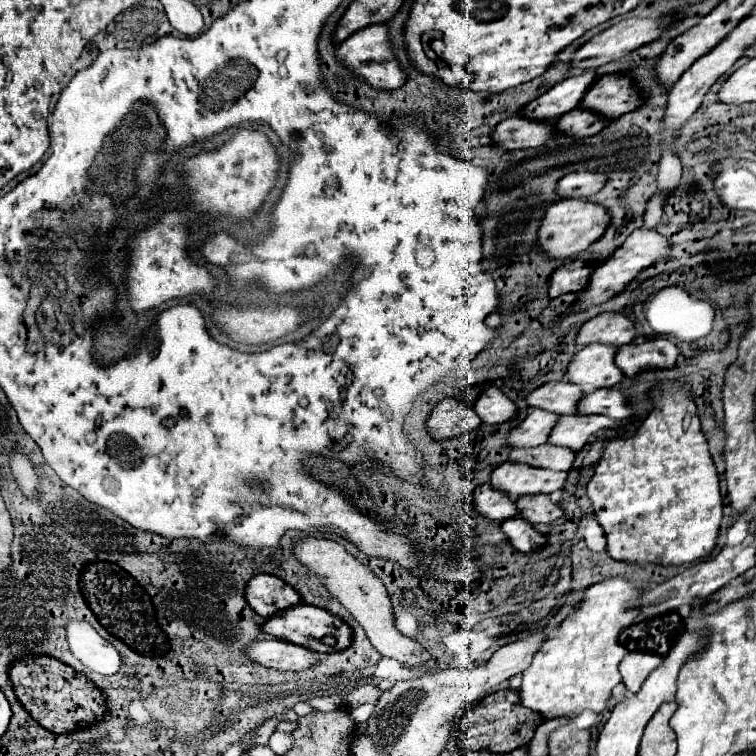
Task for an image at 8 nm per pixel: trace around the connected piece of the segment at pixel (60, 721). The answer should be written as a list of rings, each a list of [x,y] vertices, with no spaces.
[[[21,656],[11,664],[9,678],[21,706],[53,734],[67,734],[81,726],[95,724],[105,714],[105,698],[95,684],[53,656]]]

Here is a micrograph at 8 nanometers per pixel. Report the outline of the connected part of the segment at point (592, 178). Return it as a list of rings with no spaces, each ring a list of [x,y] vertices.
[[[601,172],[567,174],[557,182],[555,194],[559,198],[583,198],[583,200],[587,200],[603,188],[605,180],[607,180],[607,176]]]

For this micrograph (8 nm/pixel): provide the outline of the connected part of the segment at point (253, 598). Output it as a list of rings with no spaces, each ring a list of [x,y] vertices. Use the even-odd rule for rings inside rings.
[[[255,574],[245,588],[247,604],[263,618],[299,604],[299,594],[283,580],[269,574]]]

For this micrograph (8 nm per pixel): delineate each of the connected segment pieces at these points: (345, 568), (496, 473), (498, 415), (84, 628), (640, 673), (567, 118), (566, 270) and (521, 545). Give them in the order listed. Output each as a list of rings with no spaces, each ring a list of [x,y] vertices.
[[[313,536],[297,538],[293,542],[293,556],[311,574],[319,576],[319,580],[327,588],[327,592],[331,592],[331,596],[335,596],[351,612],[351,616],[363,626],[369,642],[381,652],[381,656],[395,658],[399,664],[403,664],[407,668],[415,668],[429,658],[429,652],[419,642],[405,638],[395,628],[391,600],[387,596],[383,582],[371,572],[371,568],[367,568],[355,556],[351,556],[341,544],[327,540],[327,538],[313,538]]]
[[[503,462],[491,472],[489,484],[491,488],[507,492],[517,500],[519,496],[527,494],[551,494],[555,490],[561,490],[565,478],[567,472],[553,472],[553,470],[533,468],[527,464]]]
[[[483,386],[473,410],[481,418],[483,424],[501,424],[515,416],[517,406],[495,386]]]
[[[71,620],[65,626],[65,636],[69,642],[69,648],[73,656],[87,666],[93,672],[99,674],[115,674],[121,656],[113,648],[111,642],[107,642],[103,636],[97,634],[97,630],[83,620]]]
[[[629,652],[625,660],[619,664],[623,684],[631,692],[639,692],[645,678],[663,662],[661,656],[655,656],[651,652]]]
[[[575,108],[575,110],[567,112],[567,114],[563,114],[555,124],[559,124],[559,128],[563,128],[565,138],[583,138],[583,136],[597,134],[609,122],[603,122],[601,116],[595,116],[589,110]]]
[[[573,260],[561,268],[557,268],[549,280],[547,280],[547,296],[549,300],[567,294],[567,292],[579,292],[587,286],[591,274],[591,264],[583,260]]]
[[[511,518],[511,520],[505,520],[501,522],[501,532],[507,536],[509,544],[513,550],[517,552],[523,552],[523,554],[529,554],[529,552],[535,552],[539,548],[545,546],[545,536],[535,532],[531,528],[529,522],[521,520],[521,518]]]

